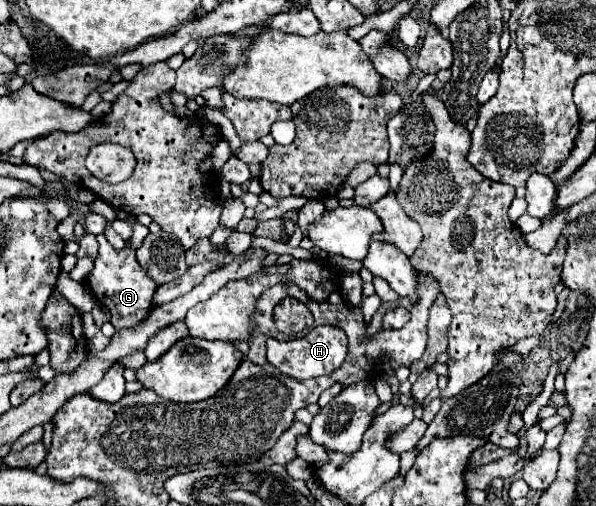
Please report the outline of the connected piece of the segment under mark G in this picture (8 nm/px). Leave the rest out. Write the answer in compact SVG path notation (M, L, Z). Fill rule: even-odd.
M98 235L96 238L99 240L99 256L95 260L93 270L87 274L87 286L91 288L95 298L109 308L111 324L115 326L115 330L129 328L147 318L147 314L151 312L151 296L157 284L149 280L147 274L137 264L135 250L131 248L115 250L104 235Z

